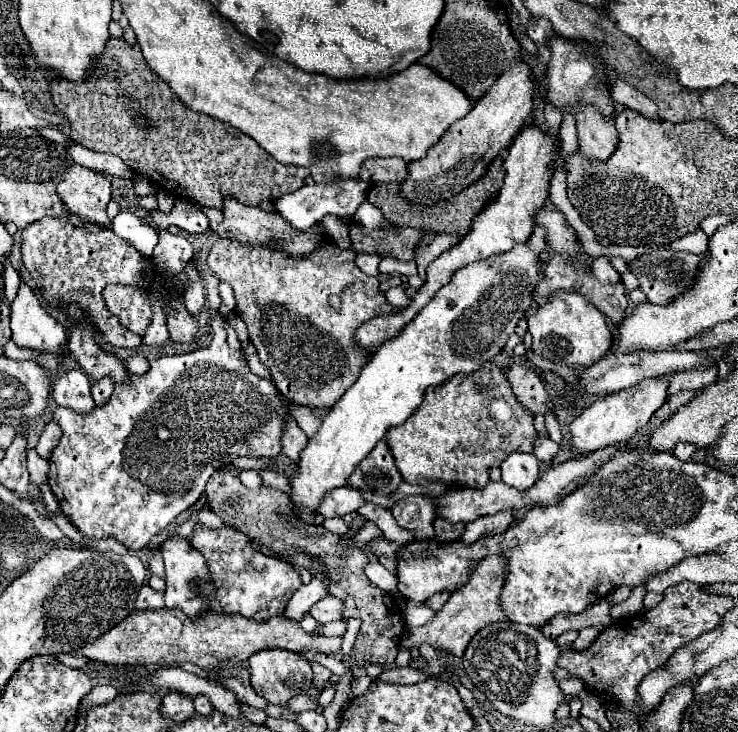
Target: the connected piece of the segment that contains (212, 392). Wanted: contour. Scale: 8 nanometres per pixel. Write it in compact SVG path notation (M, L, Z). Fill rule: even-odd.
M213 313L211 319L209 319L209 325L211 325L211 331L215 333L213 343L209 347L193 351L193 353L185 353L185 355L155 359L151 363L151 369L145 375L131 377L131 381L127 381L127 385L115 385L115 391L113 391L111 399L103 407L95 407L95 413L89 413L89 415L79 415L77 413L75 415L71 409L55 407L51 419L61 427L63 435L61 435L61 439L59 439L59 443L53 449L51 459L49 459L49 487L51 487L53 495L57 497L57 501L61 505L61 511L75 525L75 529L79 531L81 537L87 537L87 539L115 537L125 547L129 547L133 551L141 551L143 547L147 547L147 543L151 541L151 537L155 533L163 531L179 513L189 509L203 495L207 479L211 477L211 473L215 469L219 469L219 465L227 465L239 455L245 455L245 457L275 457L275 455L279 455L281 435L283 435L281 425L283 425L285 417L289 417L289 411L279 403L279 397L277 397L277 391L275 391L273 383L269 379L261 379L261 377L257 377L249 371L243 351L231 351L227 347L225 315Z

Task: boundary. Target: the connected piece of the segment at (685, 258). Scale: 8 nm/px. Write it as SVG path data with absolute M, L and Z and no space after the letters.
M657 247L627 263L627 269L639 279L639 289L647 295L651 303L665 305L669 299L677 297L681 291L691 287L691 281L695 279L695 267L699 267L699 261L701 257L693 253L671 251L669 247Z

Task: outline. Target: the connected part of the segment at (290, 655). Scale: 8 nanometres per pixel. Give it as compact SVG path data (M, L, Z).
M269 649L251 655L249 671L251 671L253 689L273 705L285 705L293 695L305 693L311 687L311 679L313 679L311 665L301 653L281 651L281 649Z

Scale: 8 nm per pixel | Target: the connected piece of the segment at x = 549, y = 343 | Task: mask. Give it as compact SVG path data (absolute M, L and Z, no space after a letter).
M567 289L555 291L547 303L537 307L537 311L527 319L529 333L533 337L531 351L567 367L579 369L599 361L611 347L611 329L605 323L605 317L587 297L581 293L571 293Z

